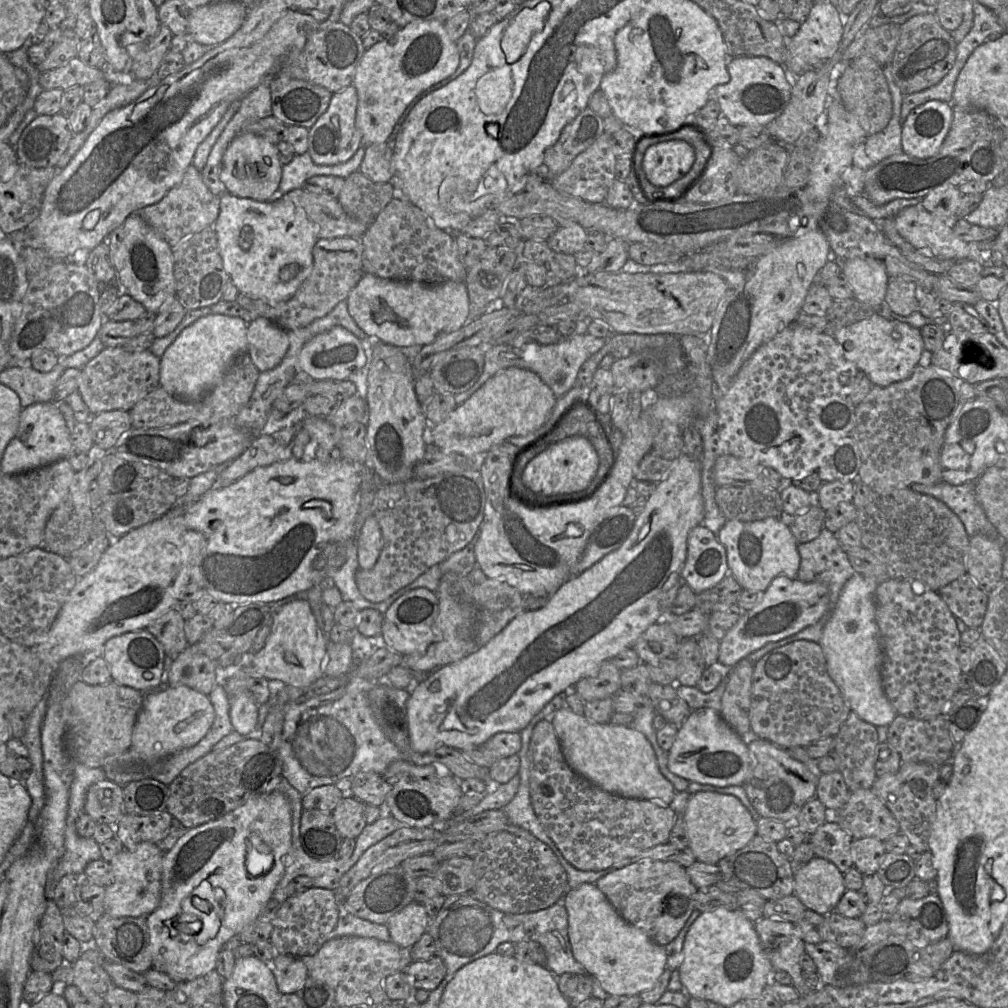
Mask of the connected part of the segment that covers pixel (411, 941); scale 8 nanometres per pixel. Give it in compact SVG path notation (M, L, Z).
M412 901L389 918L385 924L391 941L399 947L410 949L426 932L430 918L422 903Z

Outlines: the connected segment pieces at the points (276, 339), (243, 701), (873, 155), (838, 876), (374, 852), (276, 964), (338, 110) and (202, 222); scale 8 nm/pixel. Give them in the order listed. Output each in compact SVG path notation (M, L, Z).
M264 317L247 326L248 354L259 372L276 367L289 348L288 331Z
M243 691L230 701L230 720L233 730L246 737L257 725L259 705L249 691Z
M892 63L883 66L883 73L891 95L892 115L882 131L867 136L863 142L864 160L868 165L877 164L902 152L900 116L904 95L894 82Z
M814 857L808 863L798 865L794 871L794 895L809 910L821 915L834 911L846 891L844 874L832 862Z
M401 825L393 833L369 847L359 860L341 877L337 889L334 890L337 897L347 898L360 881L372 874L399 865L407 858L432 853L441 844L446 843L444 834L441 831L434 827L414 828Z
M277 955L271 962L271 970L281 994L296 993L308 977L305 961L289 955Z
M354 85L335 92L327 110L309 128L308 153L317 165L336 165L348 161L362 145L362 135L356 127L358 94Z
M191 164L177 186L169 190L160 201L137 213L172 248L204 228L213 226L219 215L219 207L220 196L214 195L207 188L201 172Z

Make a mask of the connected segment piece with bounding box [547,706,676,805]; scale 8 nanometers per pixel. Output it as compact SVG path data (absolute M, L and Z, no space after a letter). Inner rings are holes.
M563 706L549 720L560 742L568 765L593 785L623 798L638 798L669 805L674 796L673 784L661 773L649 740L630 726L610 722L595 723Z

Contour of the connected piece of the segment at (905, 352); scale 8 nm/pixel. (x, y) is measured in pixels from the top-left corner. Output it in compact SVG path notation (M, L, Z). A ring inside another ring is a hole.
M874 314L872 317L837 330L833 337L846 360L852 362L874 386L886 387L909 378L924 351L920 329L901 321Z

